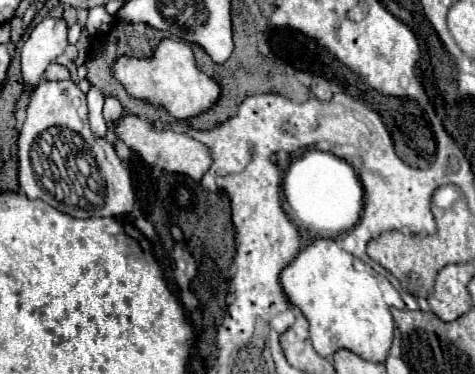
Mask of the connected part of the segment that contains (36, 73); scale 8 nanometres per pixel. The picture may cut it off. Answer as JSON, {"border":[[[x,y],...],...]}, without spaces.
{"border":[[[46,16],[30,34],[30,38],[22,46],[22,82],[26,94],[30,94],[42,80],[44,70],[50,62],[60,56],[68,42],[66,42],[66,24],[60,18]]]}

